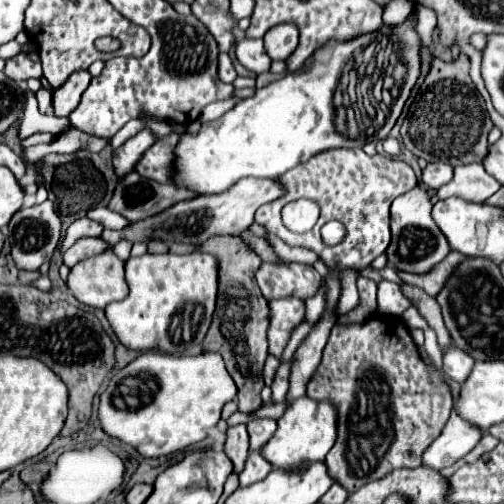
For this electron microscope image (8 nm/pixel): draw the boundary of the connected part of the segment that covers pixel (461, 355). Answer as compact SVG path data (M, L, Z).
M451 347L451 351L445 351L445 355L443 355L443 369L445 369L445 373L451 379L459 381L459 383L463 383L467 379L467 375L471 373L473 363L475 361L465 351L459 351L457 347Z

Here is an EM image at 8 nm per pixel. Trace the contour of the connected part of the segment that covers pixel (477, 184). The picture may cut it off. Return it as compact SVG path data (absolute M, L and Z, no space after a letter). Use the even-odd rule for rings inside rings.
M471 163L471 165L455 167L453 179L447 185L443 185L437 191L437 195L439 195L439 199L461 197L461 199L481 203L499 189L501 189L501 183L495 181L481 163Z

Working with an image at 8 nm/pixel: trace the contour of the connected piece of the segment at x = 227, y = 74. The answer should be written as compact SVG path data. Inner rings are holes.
M221 53L221 55L219 55L219 79L221 79L223 83L233 83L235 77L237 77L237 71L235 71L235 67L233 67L231 57L229 57L227 53Z

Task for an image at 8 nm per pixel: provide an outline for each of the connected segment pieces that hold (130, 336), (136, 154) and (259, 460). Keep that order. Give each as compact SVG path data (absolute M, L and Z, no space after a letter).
M187 253L187 255L151 255L131 257L125 263L125 277L129 283L129 295L123 301L109 303L105 307L107 319L119 337L119 341L129 349L157 349L169 351L171 355L197 355L203 351L201 343L211 325L211 317L217 301L219 287L219 261L209 253Z
M145 129L139 135L135 135L133 139L129 139L125 145L121 145L113 153L113 169L115 169L115 175L121 179L123 175L129 175L131 171L135 171L135 163L155 143L155 139L157 137L149 129Z
M253 451L249 455L249 459L247 459L245 471L239 475L239 485L241 487L253 485L253 483L265 479L271 471L273 471L273 467L271 467L271 463L267 463L267 459L263 459L263 453L261 451Z

